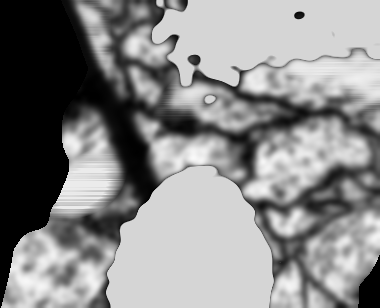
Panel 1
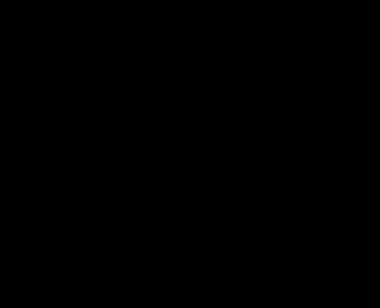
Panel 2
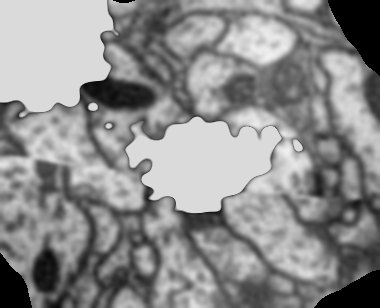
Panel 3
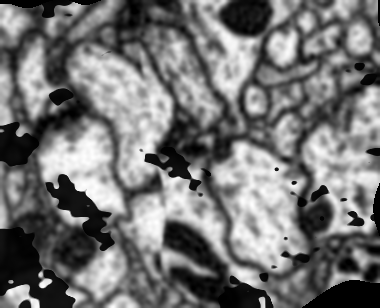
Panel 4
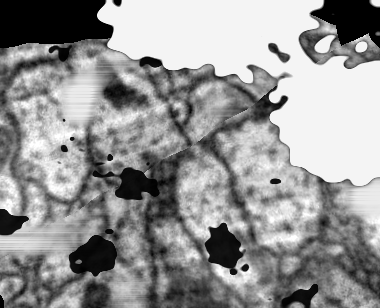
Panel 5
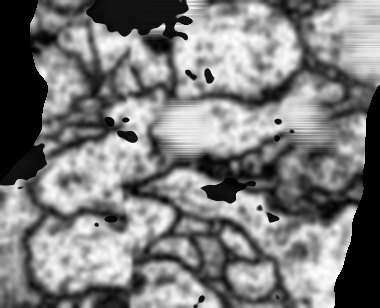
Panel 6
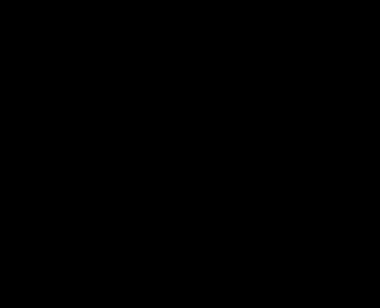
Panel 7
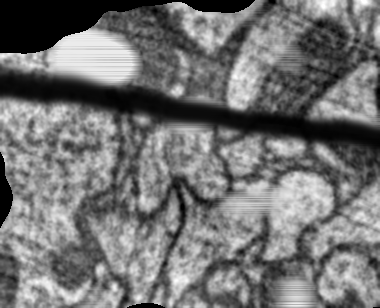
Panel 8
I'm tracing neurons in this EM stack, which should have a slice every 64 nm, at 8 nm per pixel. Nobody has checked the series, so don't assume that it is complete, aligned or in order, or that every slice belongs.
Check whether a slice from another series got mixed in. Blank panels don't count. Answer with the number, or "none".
8

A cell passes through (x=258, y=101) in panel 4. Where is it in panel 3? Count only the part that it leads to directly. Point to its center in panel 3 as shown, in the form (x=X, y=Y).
(x=143, y=260)

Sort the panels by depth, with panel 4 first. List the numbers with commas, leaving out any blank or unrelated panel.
4, 3, 5, 6, 1

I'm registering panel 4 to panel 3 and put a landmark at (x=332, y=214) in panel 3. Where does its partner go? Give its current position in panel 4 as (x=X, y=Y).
(x=70, y=115)

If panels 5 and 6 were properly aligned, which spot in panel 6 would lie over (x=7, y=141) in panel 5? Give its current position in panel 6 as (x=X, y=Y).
(x=102, y=297)

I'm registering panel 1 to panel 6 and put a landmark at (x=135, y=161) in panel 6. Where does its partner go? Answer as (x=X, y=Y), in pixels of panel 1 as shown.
(x=266, y=141)

